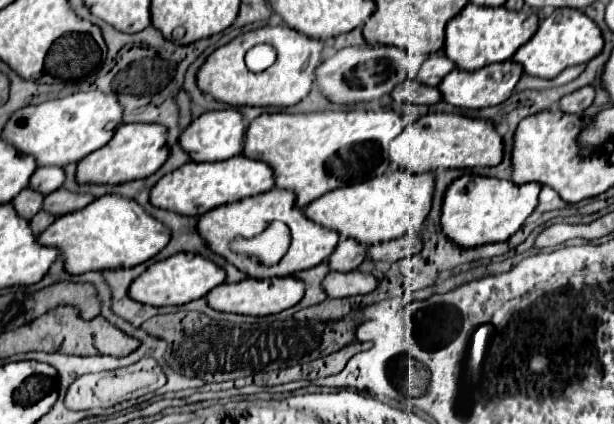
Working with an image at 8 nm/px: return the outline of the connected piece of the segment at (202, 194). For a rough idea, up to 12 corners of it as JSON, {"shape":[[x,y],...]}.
{"shape":[[243,154],[189,162],[151,190],[185,216],[269,192],[275,172]]}

